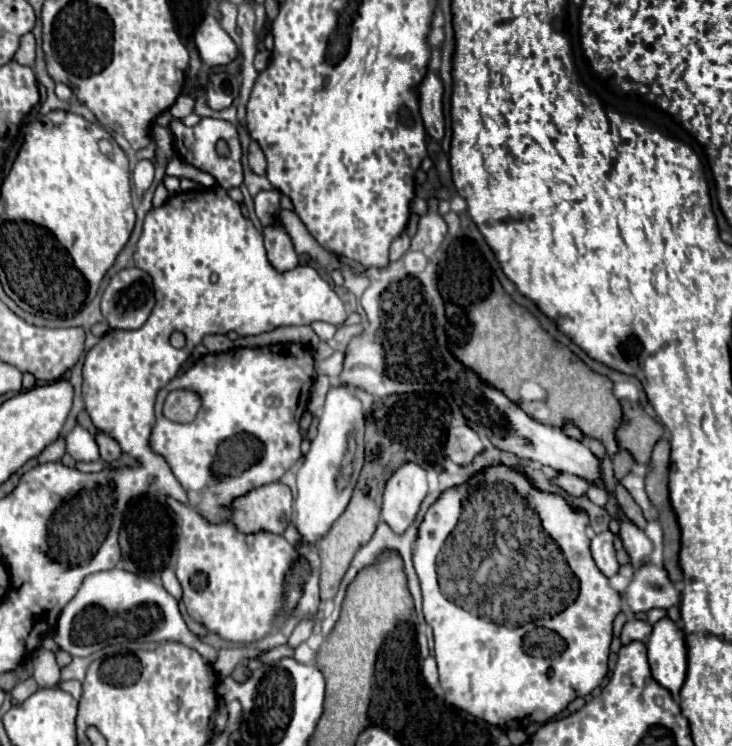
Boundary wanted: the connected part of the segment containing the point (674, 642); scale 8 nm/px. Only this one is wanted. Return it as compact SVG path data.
M662 618L654 624L648 642L648 660L654 680L678 698L686 680L686 642L682 630L670 620Z

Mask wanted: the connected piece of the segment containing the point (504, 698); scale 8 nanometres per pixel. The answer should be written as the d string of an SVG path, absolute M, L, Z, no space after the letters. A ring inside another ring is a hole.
M502 464L491 466L480 474L480 478L486 478L486 485L498 481L505 488L512 488L517 497L528 500L534 512L542 516L542 528L546 528L546 533L562 548L562 554L578 576L582 588L578 600L570 604L566 612L550 620L522 626L514 632L498 628L498 624L478 620L474 614L462 612L458 604L450 604L438 588L436 556L446 536L450 536L458 523L464 493L463 486L448 489L426 512L414 546L414 568L424 596L422 612L434 630L440 686L446 692L448 704L462 708L488 724L506 724L506 728L530 722L544 724L556 718L574 698L590 694L602 682L608 670L612 624L620 614L622 596L610 586L608 578L596 568L590 556L590 540L586 538L588 516L584 512L574 512L556 494L534 490L529 479L511 467ZM546 632L554 632L558 638L546 640Z

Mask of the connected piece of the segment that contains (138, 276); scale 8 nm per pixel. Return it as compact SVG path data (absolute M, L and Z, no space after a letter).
M136 266L120 270L110 278L104 294L102 294L102 314L114 330L138 330L150 316L154 308L154 286L152 278Z

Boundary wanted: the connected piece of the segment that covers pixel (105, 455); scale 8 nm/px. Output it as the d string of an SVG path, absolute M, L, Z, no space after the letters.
M96 432L96 434L94 434L94 440L96 440L96 444L98 444L100 458L102 458L104 462L114 462L114 460L118 460L118 458L122 456L118 442L116 442L114 438L110 438L108 434Z

